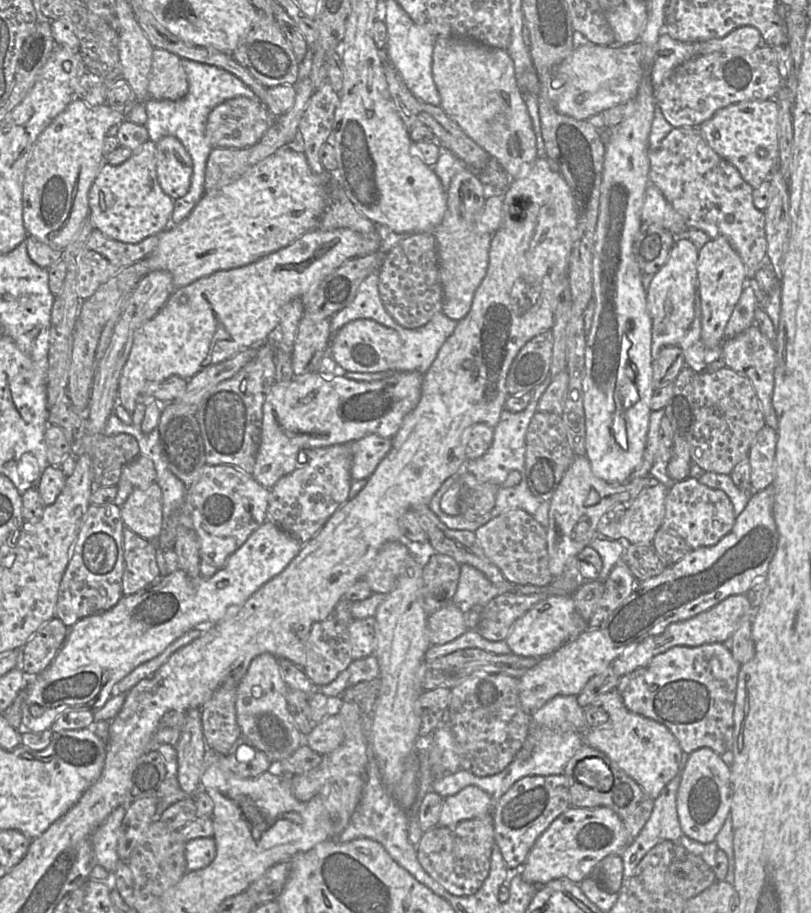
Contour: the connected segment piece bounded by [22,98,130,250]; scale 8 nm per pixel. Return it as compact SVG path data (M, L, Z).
M74 98L38 136L28 158L22 185L23 225L30 237L49 245L54 250L63 250L80 230L89 215L89 190L105 158L102 153L107 131L125 119L129 108L113 108L107 103L91 107Z

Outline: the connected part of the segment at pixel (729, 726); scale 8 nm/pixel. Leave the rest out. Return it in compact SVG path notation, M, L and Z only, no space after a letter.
M727 644L675 646L656 655L647 666L622 676L616 691L628 710L667 727L684 753L707 747L722 755L733 747L733 713L740 668Z

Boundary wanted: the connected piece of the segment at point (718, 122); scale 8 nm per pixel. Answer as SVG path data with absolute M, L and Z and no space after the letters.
M775 98L730 104L702 123L699 129L707 144L732 164L752 188L770 180L779 155L779 104Z

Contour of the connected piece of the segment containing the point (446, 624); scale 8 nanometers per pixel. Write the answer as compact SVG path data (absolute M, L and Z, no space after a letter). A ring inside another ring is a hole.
M449 603L428 616L428 630L431 646L451 642L469 630L466 613Z

